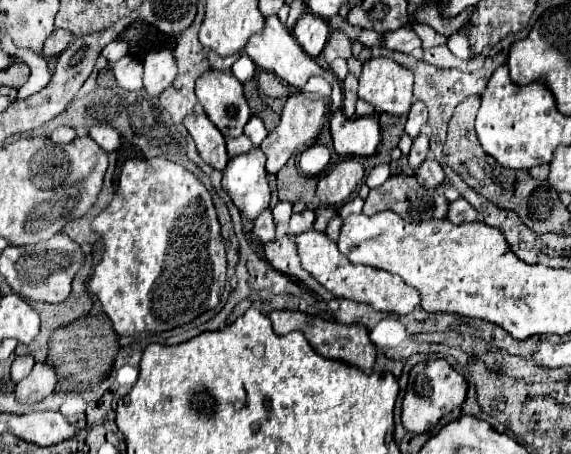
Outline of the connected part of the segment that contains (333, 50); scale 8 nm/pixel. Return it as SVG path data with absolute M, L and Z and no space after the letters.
M335 30L331 32L329 36L329 42L323 50L323 56L327 62L333 62L335 58L349 58L351 56L351 40L345 36L345 32L341 30Z

